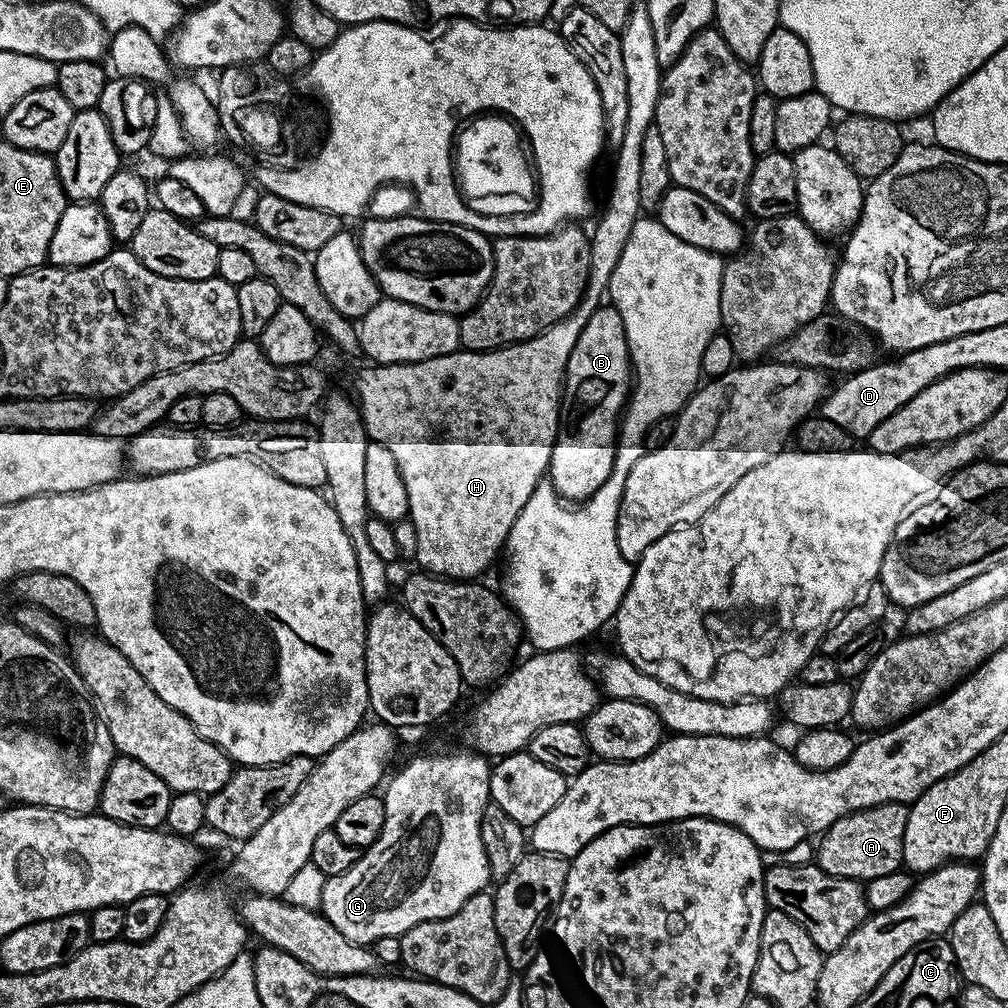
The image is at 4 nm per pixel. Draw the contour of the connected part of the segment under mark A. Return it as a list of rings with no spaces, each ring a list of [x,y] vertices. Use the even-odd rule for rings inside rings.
[[[883,804],[838,818],[838,822],[819,837],[815,863],[827,876],[841,876],[844,880],[867,882],[890,875],[902,864],[902,838],[907,817],[905,805]]]

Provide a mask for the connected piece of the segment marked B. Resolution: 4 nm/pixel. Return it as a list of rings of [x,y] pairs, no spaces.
[[[611,306],[597,307],[590,322],[586,322],[564,370],[560,397],[563,431],[552,447],[546,473],[561,501],[589,500],[602,482],[610,478],[616,461],[618,421],[625,411],[633,384],[632,357],[628,354],[620,313]]]

